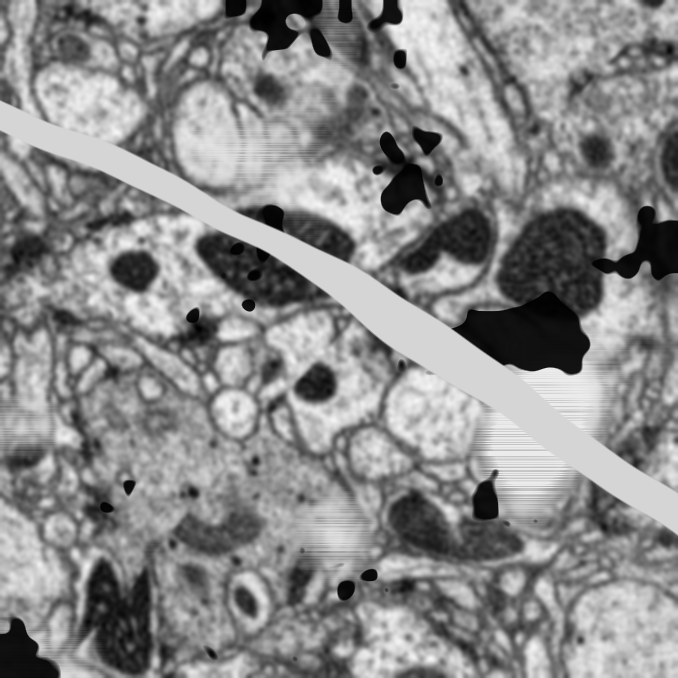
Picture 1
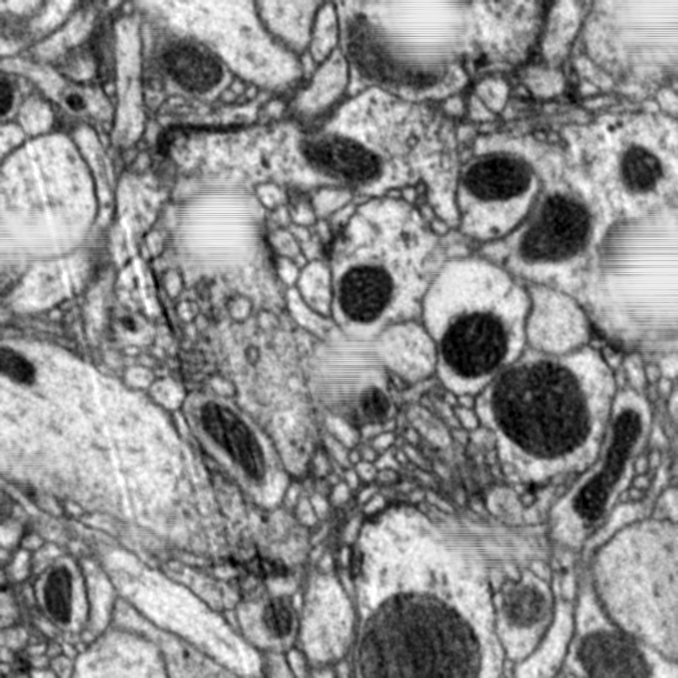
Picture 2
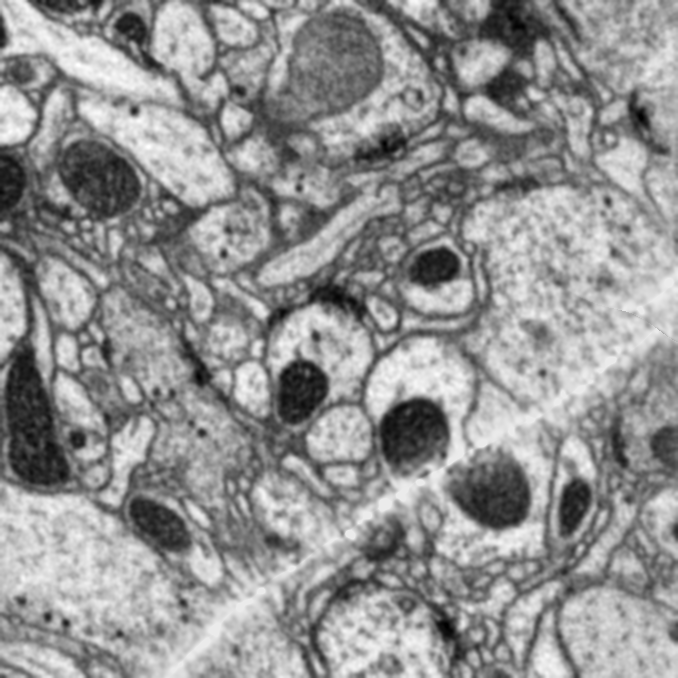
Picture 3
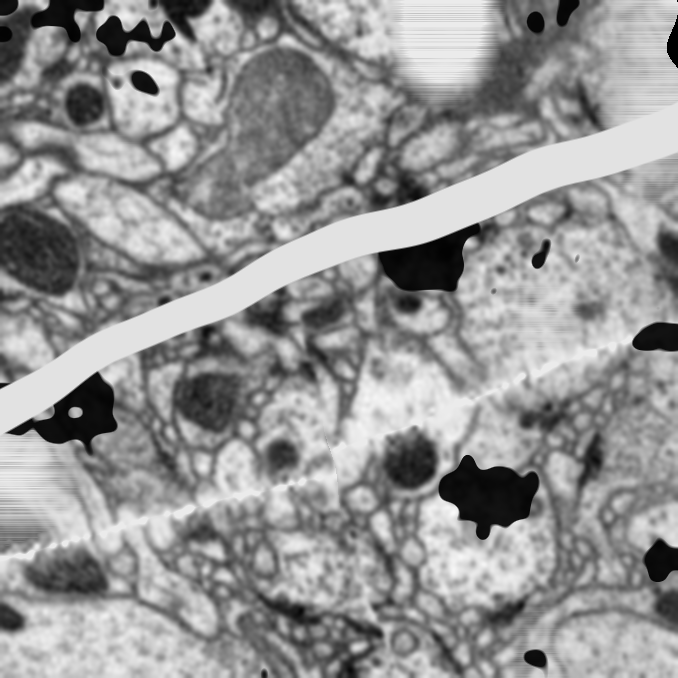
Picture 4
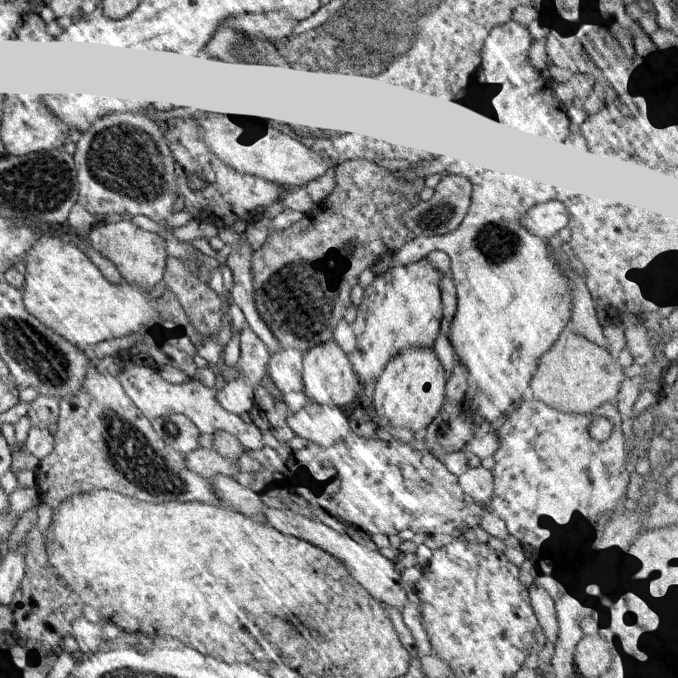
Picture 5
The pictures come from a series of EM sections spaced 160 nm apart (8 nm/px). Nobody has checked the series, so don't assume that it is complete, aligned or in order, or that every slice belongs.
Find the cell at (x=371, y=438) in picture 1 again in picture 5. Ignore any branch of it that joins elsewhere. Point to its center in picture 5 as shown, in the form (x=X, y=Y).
(x=412, y=392)

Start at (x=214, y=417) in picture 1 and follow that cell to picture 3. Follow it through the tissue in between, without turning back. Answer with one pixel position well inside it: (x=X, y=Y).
(x=252, y=388)

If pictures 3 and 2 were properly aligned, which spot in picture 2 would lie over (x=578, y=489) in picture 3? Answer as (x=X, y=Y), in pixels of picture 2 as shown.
(x=628, y=418)

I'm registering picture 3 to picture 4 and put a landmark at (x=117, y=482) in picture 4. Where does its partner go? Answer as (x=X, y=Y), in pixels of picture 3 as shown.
(x=141, y=385)

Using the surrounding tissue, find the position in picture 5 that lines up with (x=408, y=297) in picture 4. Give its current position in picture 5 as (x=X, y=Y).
(x=502, y=206)

